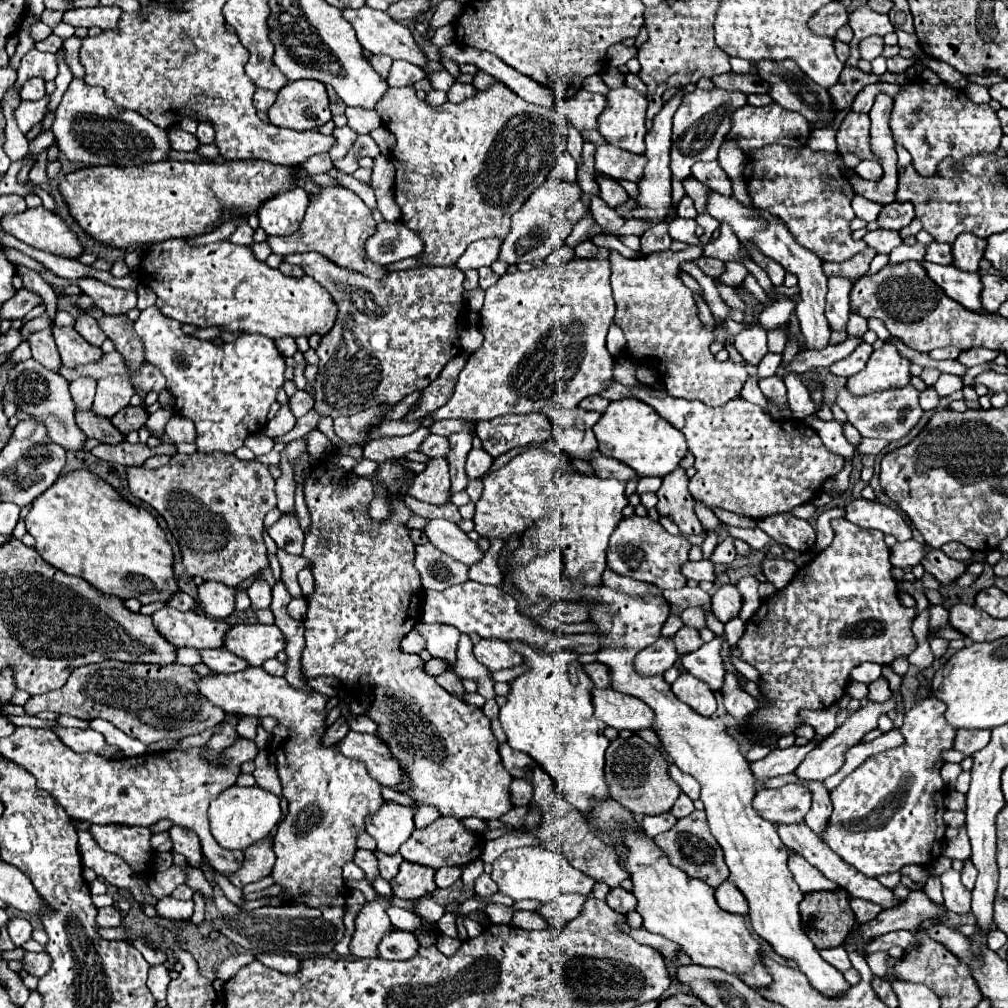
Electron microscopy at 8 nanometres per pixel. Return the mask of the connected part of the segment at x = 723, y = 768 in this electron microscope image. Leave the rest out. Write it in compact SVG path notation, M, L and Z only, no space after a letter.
M555 547L547 555L541 555L539 559L533 559L529 565L519 567L515 571L515 583L531 603L537 603L543 595L555 599L557 603L575 599L585 599L593 603L591 621L595 621L599 633L605 635L603 649L601 653L597 653L597 661L611 667L611 687L615 691L633 695L653 709L655 733L663 741L667 753L673 757L673 763L683 773L693 775L701 783L701 801L705 803L707 823L713 837L723 847L725 863L731 871L729 881L739 887L739 891L749 903L749 919L755 933L767 943L771 943L775 953L779 953L781 957L795 959L799 963L799 971L803 971L809 983L825 995L839 995L841 991L849 989L843 975L833 965L823 961L815 945L801 929L799 901L803 899L803 893L793 881L791 871L787 869L787 849L779 839L777 827L773 827L765 819L759 819L759 815L751 807L759 785L751 775L749 763L739 753L737 741L727 735L723 723L705 719L689 705L681 703L671 693L669 683L665 683L661 675L641 677L633 669L635 655L647 645L655 643L655 639L659 639L661 625L669 617L667 601L661 595L631 597L619 591L611 591L605 585L573 593L569 581L563 577L563 553L559 547Z

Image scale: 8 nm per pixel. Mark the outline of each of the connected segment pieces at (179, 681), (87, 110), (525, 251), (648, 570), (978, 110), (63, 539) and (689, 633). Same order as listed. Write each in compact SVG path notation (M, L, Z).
M101 661L75 669L61 689L31 697L25 703L25 713L37 715L39 711L55 711L87 721L101 717L145 745L159 739L183 739L207 727L215 727L225 719L225 711L211 705L197 691L197 679L199 675L191 667L177 663L159 667L151 663L127 665L121 661Z
M73 79L69 89L65 91L57 107L53 133L59 143L59 149L77 167L145 165L145 163L169 161L171 153L167 129L157 127L147 117L135 111L115 107L115 103L107 99L103 87L91 87L83 79Z
M547 179L541 187L537 187L531 197L525 201L525 205L513 215L513 223L511 223L511 231L509 235L503 239L501 251L499 251L499 259L505 263L521 263L521 261L535 261L535 259L547 259L549 253L553 253L559 245L565 243L565 239L569 237L573 225L565 219L565 211L571 203L575 203L575 199L581 197L581 189L579 185L569 185L565 181L553 181Z
M629 517L619 523L609 541L607 551L607 567L617 575L625 575L637 581L653 583L659 589L681 589L685 585L685 577L679 567L687 561L691 545L683 537L669 535L659 521L651 521L649 517Z
M927 81L909 83L893 99L895 107L891 113L891 131L913 157L913 167L921 175L933 175L937 165L945 157L961 161L967 155L993 153L999 147L1003 135L995 111L987 103L973 103L961 89L949 87L947 83L931 85Z
M77 469L61 475L39 499L33 501L29 515L25 517L27 533L35 537L37 553L53 567L67 575L77 575L89 581L105 595L119 599L137 599L139 603L167 601L175 591L177 583L173 577L173 551L165 539L165 533L157 525L155 517L147 509L139 509L127 503L103 477Z
M681 627L675 633L673 643L677 647L677 653L691 653L691 651L695 651L695 649L699 649L703 645L703 641L699 637L699 631L691 629L691 627Z

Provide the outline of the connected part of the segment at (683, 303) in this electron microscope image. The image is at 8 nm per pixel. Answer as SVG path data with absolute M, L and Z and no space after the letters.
M690 245L686 250L651 253L641 259L627 259L619 251L609 251L611 287L617 303L615 323L627 339L627 353L643 365L649 365L663 375L665 391L671 397L699 399L705 405L721 407L729 399L739 397L747 371L741 363L715 361L709 351L713 329L705 329L697 317L697 305L691 289L679 279L679 263L697 260L702 248Z

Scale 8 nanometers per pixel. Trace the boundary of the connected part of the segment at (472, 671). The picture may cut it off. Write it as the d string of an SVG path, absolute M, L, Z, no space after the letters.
M461 635L461 639L459 639L459 651L457 651L457 661L455 661L453 671L462 680L475 679L479 683L477 693L483 695L487 701L495 699L491 673L473 657L473 643L467 635Z

